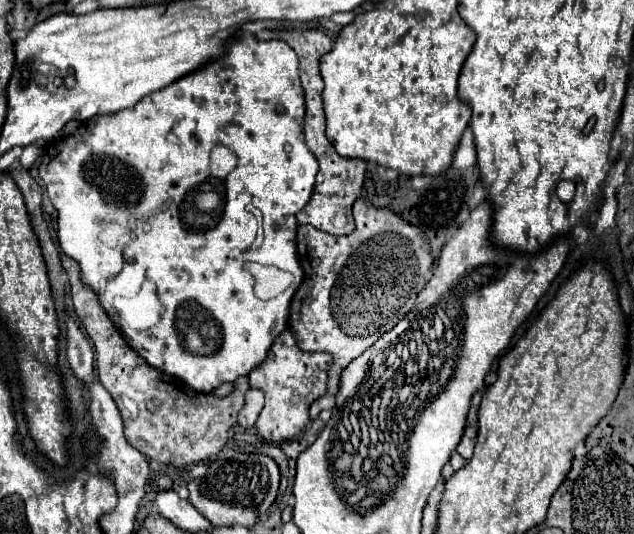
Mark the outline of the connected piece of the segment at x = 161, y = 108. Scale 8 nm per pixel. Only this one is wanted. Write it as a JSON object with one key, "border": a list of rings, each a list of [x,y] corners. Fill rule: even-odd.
{"border":[[[243,33],[241,37],[237,37],[237,39],[233,39],[233,41],[229,43],[227,55],[225,55],[225,57],[221,57],[221,59],[217,59],[217,61],[205,65],[203,69],[197,69],[197,71],[189,73],[187,77],[181,77],[179,81],[167,85],[165,89],[159,89],[159,91],[155,91],[155,93],[151,93],[151,95],[147,95],[147,97],[143,97],[143,99],[141,99],[135,107],[131,107],[131,109],[123,109],[123,111],[111,113],[111,115],[97,115],[97,117],[93,117],[93,119],[81,123],[79,129],[77,129],[75,133],[51,141],[51,143],[45,147],[45,153],[41,155],[39,177],[43,179],[45,191],[47,191],[47,195],[49,195],[49,201],[53,203],[53,207],[55,207],[55,211],[57,211],[57,225],[59,225],[59,231],[57,231],[57,233],[59,233],[59,247],[61,247],[61,251],[63,251],[65,255],[73,257],[73,259],[79,263],[79,267],[81,267],[81,281],[83,281],[85,285],[89,285],[89,287],[97,293],[101,307],[105,309],[105,313],[109,315],[109,319],[115,323],[115,327],[121,331],[121,335],[129,341],[129,345],[131,345],[151,367],[155,367],[155,369],[159,369],[159,371],[163,371],[163,373],[167,373],[167,375],[173,375],[173,377],[183,379],[189,387],[193,387],[193,389],[199,391],[199,393],[211,393],[213,389],[217,389],[217,387],[223,385],[223,383],[231,383],[231,381],[235,381],[235,379],[241,377],[241,375],[249,375],[249,371],[253,371],[253,369],[267,357],[267,349],[271,347],[271,343],[275,341],[275,337],[277,337],[281,331],[285,331],[285,327],[287,327],[291,297],[293,297],[293,293],[297,291],[297,287],[301,285],[301,281],[303,281],[303,271],[301,271],[299,261],[297,261],[297,243],[295,243],[295,241],[297,241],[297,219],[295,219],[295,215],[297,215],[297,213],[305,207],[305,203],[309,201],[309,197],[311,197],[311,193],[313,193],[313,185],[315,185],[315,175],[317,175],[317,171],[319,171],[319,165],[317,165],[315,155],[313,155],[313,153],[307,149],[307,145],[305,145],[303,117],[305,117],[305,99],[303,99],[303,87],[301,81],[299,81],[299,59],[297,59],[295,51],[293,51],[285,41],[259,41],[259,39],[257,39],[255,35],[251,35],[251,33]],[[215,143],[225,143],[225,147],[229,147],[229,149],[237,155],[237,167],[225,177],[225,185],[223,185],[225,191],[219,191],[219,193],[217,193],[217,187],[209,187],[209,185],[207,185],[207,181],[209,181],[209,177],[211,177],[211,171],[209,171],[209,155],[211,155],[211,149],[215,147]],[[229,205],[245,205],[245,209],[247,209],[249,213],[255,215],[255,231],[257,231],[255,234],[264,234],[264,240],[259,248],[253,249],[251,246],[251,249],[247,249],[247,251],[237,251],[237,249],[233,251],[231,247],[225,247],[225,249],[219,247],[219,245],[221,245],[221,229],[219,229],[221,213],[229,213]],[[249,261],[261,263],[261,265],[275,265],[275,267],[279,267],[279,269],[283,269],[283,271],[293,271],[293,277],[295,277],[295,279],[293,279],[293,285],[291,285],[287,291],[283,291],[281,295],[277,295],[275,299],[269,299],[269,301],[257,299],[255,293],[253,293],[255,279],[253,279],[253,275],[251,275],[249,271],[245,271],[245,267],[243,267],[243,265],[249,263]]]}

